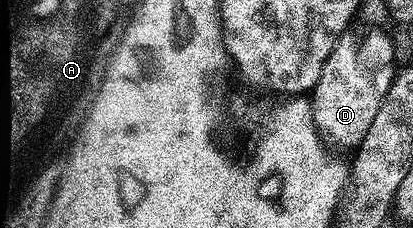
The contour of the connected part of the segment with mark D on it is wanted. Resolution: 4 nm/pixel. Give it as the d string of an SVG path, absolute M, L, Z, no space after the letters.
M373 31L362 43L356 43L352 34L346 33L323 65L323 73L311 92L311 102L313 120L326 144L334 148L356 149L367 137L367 131L375 121L375 113L379 113L379 105L383 105L387 97L387 89L391 89L395 74L393 62L397 59L397 51L393 48L394 40L386 35Z

